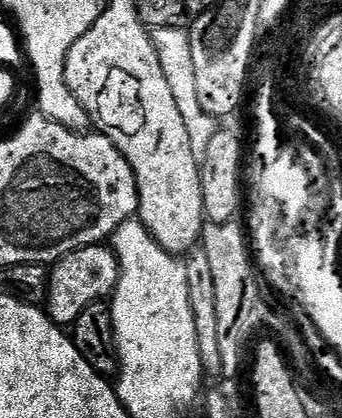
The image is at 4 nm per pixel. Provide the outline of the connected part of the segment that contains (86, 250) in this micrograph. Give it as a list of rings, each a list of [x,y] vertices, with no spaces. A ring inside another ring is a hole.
[[[106,243],[85,246],[56,260],[51,268],[51,281],[45,311],[54,324],[74,325],[75,320],[85,310],[85,306],[106,301],[114,293],[119,281],[119,263],[115,251]]]

